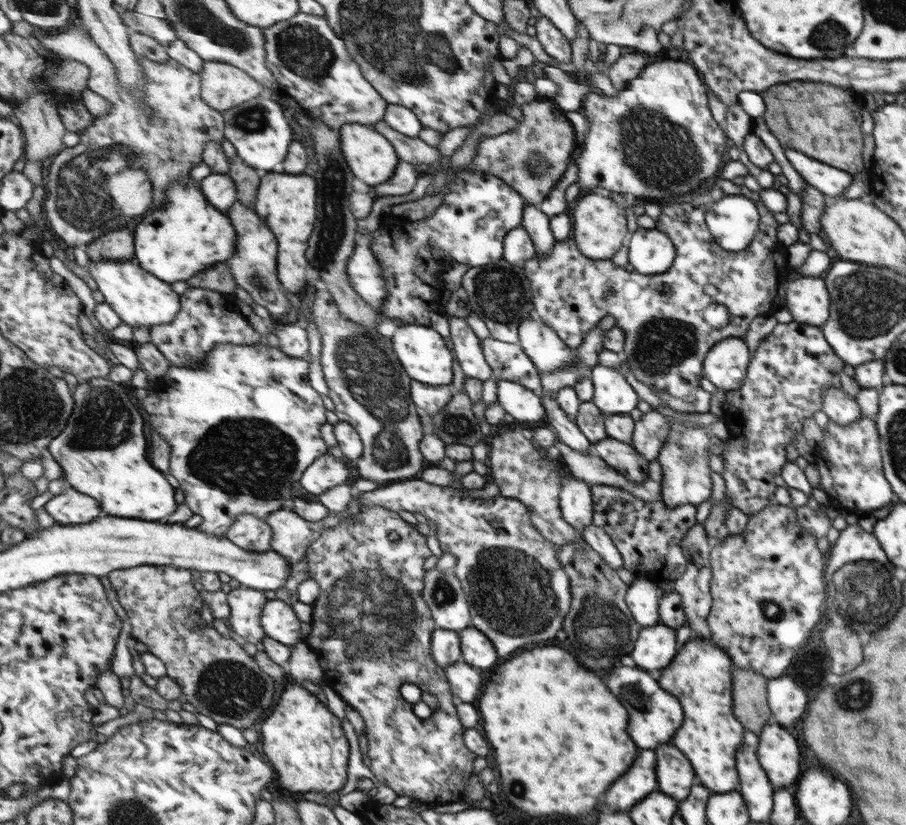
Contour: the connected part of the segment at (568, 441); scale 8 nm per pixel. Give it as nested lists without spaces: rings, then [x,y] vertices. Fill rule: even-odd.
[[[545,395],[542,399],[545,405],[546,414],[550,425],[555,429],[555,433],[565,446],[571,448],[573,452],[591,452],[591,446],[587,438],[581,434],[579,428],[571,422],[565,413],[561,412],[561,408],[556,401],[556,397]]]

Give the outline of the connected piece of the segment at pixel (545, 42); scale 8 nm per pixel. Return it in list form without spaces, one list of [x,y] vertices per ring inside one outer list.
[[[546,16],[533,21],[536,28],[536,37],[541,42],[546,54],[555,59],[557,64],[569,64],[571,58],[570,42],[564,38],[563,33]]]

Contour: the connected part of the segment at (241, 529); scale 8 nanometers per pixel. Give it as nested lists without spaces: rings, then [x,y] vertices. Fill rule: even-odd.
[[[242,514],[237,517],[227,537],[244,550],[265,553],[272,551],[274,532],[266,519],[254,514]]]

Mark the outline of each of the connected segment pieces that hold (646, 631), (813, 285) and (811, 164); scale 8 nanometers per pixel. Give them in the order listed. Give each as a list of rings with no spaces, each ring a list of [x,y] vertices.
[[[660,622],[640,627],[632,651],[628,654],[635,666],[647,672],[656,672],[668,666],[675,656],[677,645],[676,630]]]
[[[822,275],[817,277],[797,276],[793,280],[788,280],[784,284],[784,296],[783,306],[790,312],[793,321],[819,327],[827,320],[830,302]]]
[[[783,149],[789,164],[807,185],[814,186],[821,194],[837,196],[843,194],[852,181],[852,175],[844,170],[819,162],[793,149]]]

